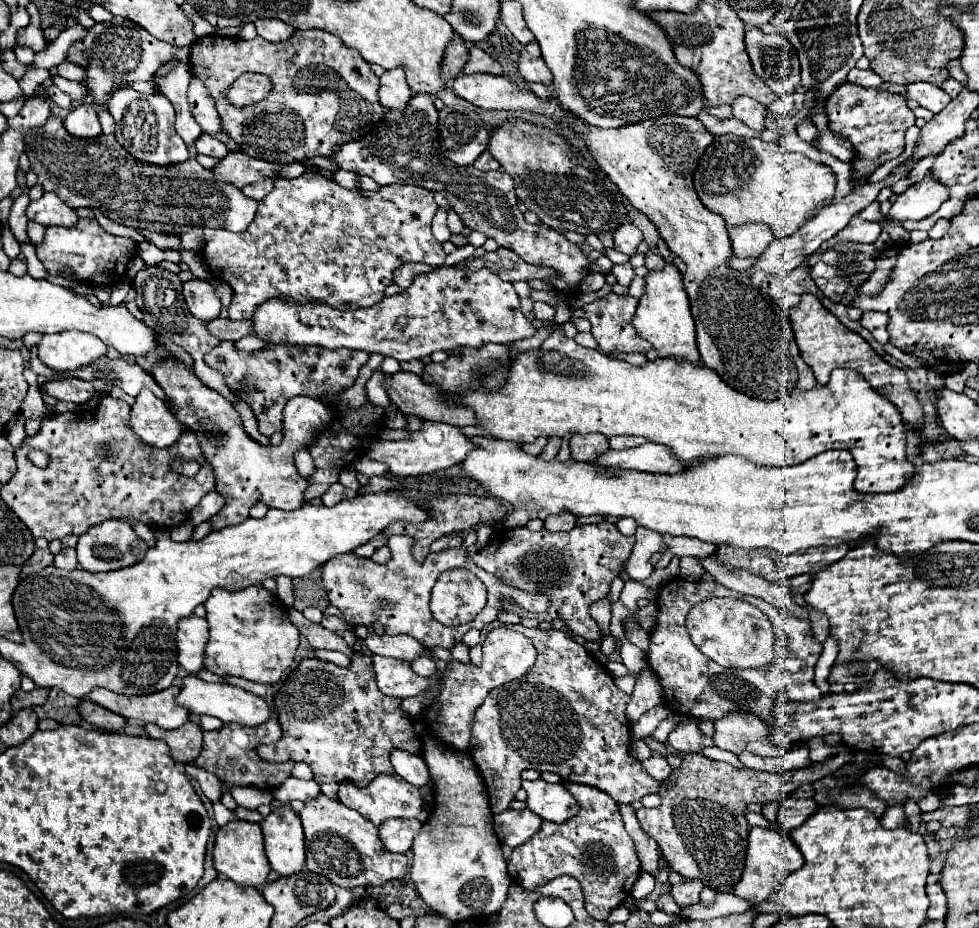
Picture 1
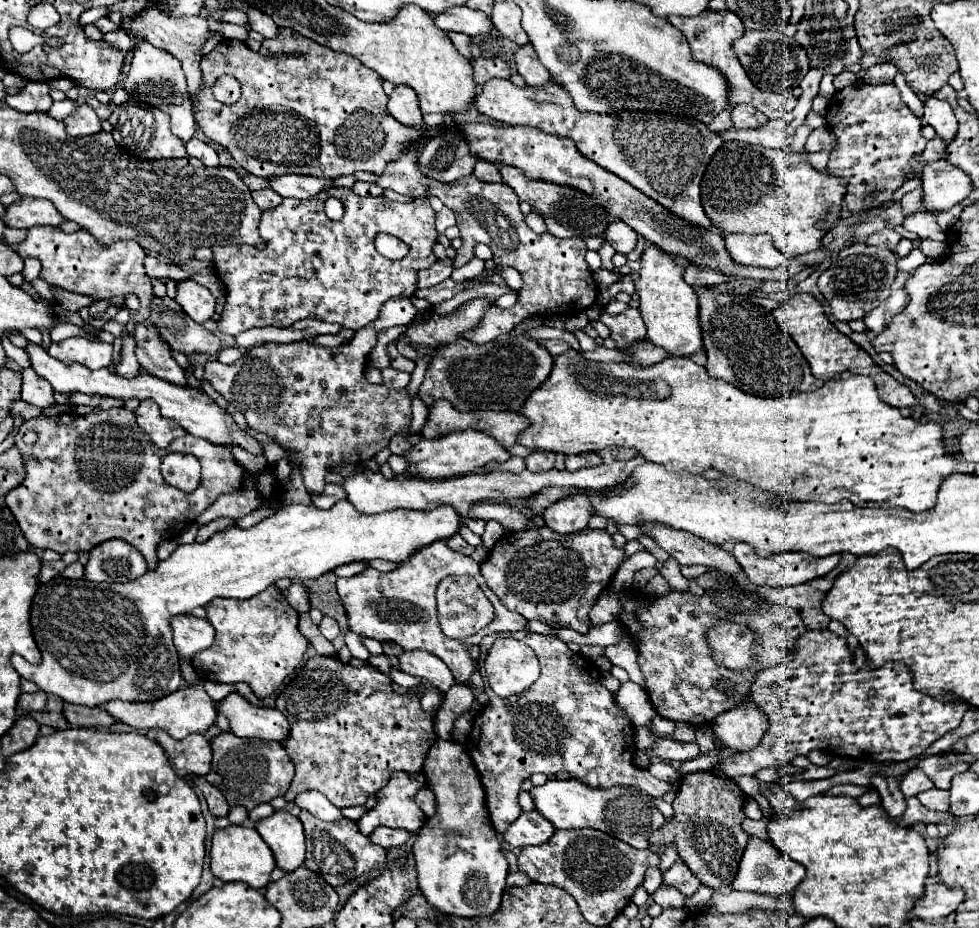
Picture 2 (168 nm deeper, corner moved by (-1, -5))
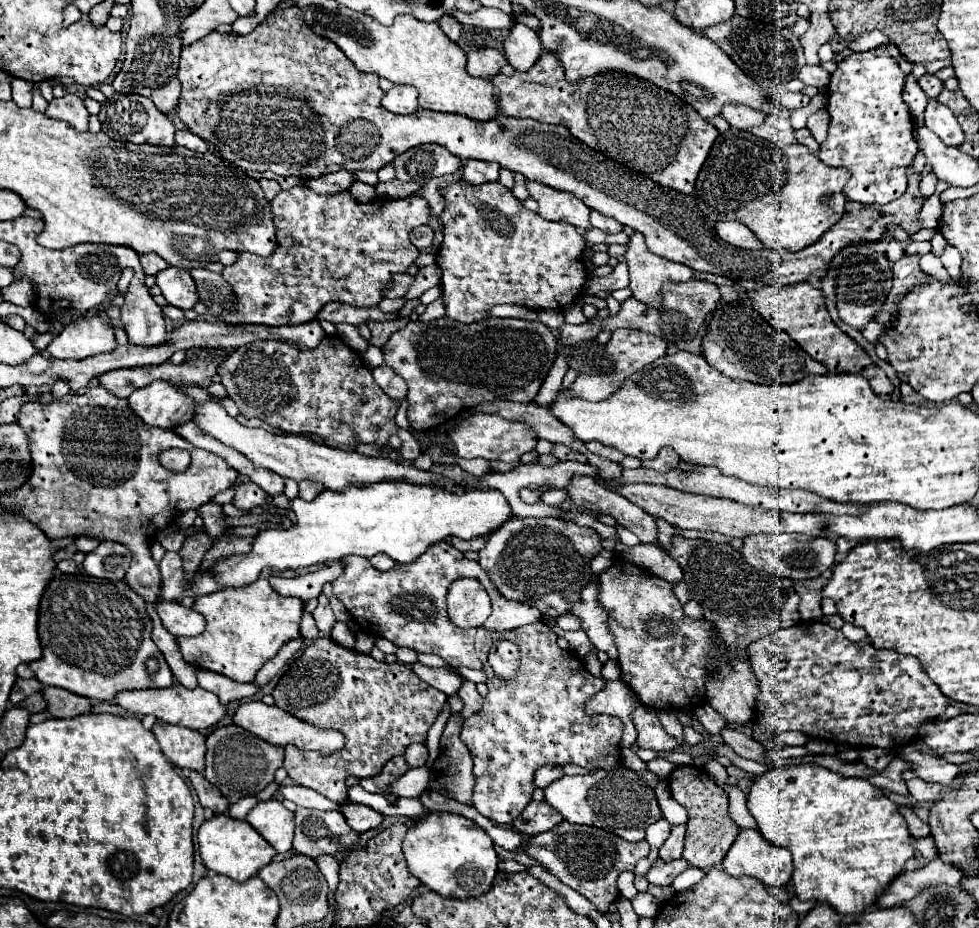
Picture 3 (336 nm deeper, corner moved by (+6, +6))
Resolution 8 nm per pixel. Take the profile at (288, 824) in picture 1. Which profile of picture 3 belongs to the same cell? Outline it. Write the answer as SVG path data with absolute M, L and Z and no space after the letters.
M271 799L265 803L257 803L249 815L247 821L255 827L255 831L275 847L277 853L287 853L291 851L291 841L293 841L293 813L285 809L283 803Z

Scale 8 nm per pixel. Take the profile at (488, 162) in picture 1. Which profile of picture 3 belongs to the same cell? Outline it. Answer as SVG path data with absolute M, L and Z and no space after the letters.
M467 159L463 163L463 179L471 185L497 181L497 177L499 177L499 165L497 163L477 161L477 159Z

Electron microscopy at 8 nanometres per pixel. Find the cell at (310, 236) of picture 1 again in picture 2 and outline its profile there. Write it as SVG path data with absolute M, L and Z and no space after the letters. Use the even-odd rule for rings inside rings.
M332 188L320 192L316 198L310 200L284 198L284 202L274 210L262 212L260 236L266 242L264 250L246 244L212 248L218 276L226 286L226 302L222 318L218 322L218 330L224 334L234 336L244 330L262 328L262 326L288 328L304 318L338 322L344 328L360 330L378 318L380 308L390 298L402 298L406 286L408 286L408 296L414 294L418 270L430 268L436 262L432 246L438 234L434 228L434 210L428 198L416 198L414 202L402 204L386 198L362 198L348 188ZM326 198L340 198L340 202L344 204L344 216L340 220L330 220L324 214ZM380 232L400 238L404 244L410 246L410 254L398 262L392 262L382 254L378 254L378 250L374 248L374 238Z

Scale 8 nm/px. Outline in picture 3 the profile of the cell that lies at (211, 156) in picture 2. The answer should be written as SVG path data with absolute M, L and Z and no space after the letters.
M183 129L183 131L177 131L175 133L175 143L177 145L183 145L187 149L193 149L193 151L199 151L199 153L205 153L209 149L209 143L201 137L197 137L195 133L191 133L189 129Z

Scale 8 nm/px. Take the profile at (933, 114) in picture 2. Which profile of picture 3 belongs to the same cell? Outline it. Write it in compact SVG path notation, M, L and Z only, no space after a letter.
M929 99L927 109L925 109L925 125L941 137L941 141L945 145L957 145L963 139L963 131L955 119L955 115L951 113L951 109L947 109L943 103L939 103L937 99Z

